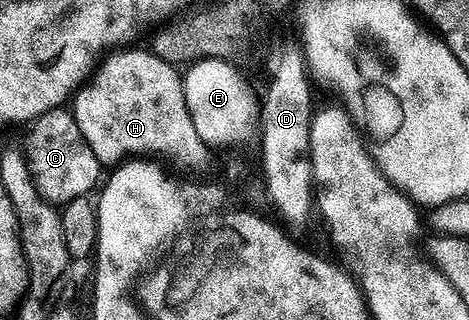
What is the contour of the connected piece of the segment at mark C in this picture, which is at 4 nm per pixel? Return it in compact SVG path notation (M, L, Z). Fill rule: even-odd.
M68 108L52 109L39 115L28 129L29 135L23 144L25 159L38 191L54 206L66 205L76 197L89 197L98 188L103 166L97 160L95 151L91 151L87 139L83 139L83 131L79 131L79 123L75 123Z

